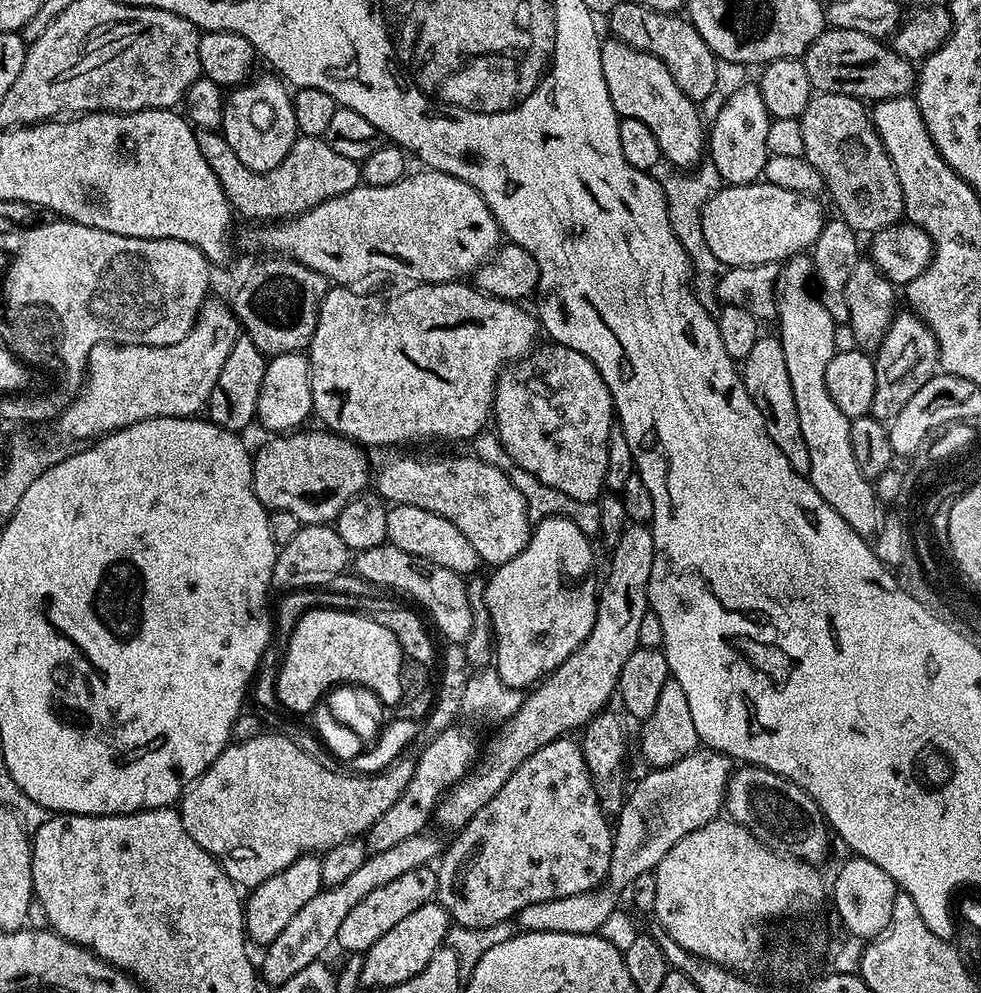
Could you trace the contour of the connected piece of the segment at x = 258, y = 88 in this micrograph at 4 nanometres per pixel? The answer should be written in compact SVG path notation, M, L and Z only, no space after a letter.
M253 75L247 82L233 87L224 98L222 134L238 154L239 160L250 170L274 170L294 146L298 138L294 122L294 106L289 85L279 75Z

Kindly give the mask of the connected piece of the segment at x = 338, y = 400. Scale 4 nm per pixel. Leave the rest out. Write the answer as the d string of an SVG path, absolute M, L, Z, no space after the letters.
M419 282L408 286L405 292L397 296L388 296L383 300L380 296L363 296L360 292L352 292L348 286L329 287L318 314L316 329L312 342L306 349L309 364L312 365L312 411L315 419L320 419L325 429L334 432L346 440L354 440L361 446L368 444L408 444L411 440L465 440L471 441L489 427L492 414L492 399L496 393L496 380L502 369L518 360L524 359L533 351L537 343L538 320L535 315L520 309L519 303L511 300L499 300L480 291L468 282L451 284L422 284Z

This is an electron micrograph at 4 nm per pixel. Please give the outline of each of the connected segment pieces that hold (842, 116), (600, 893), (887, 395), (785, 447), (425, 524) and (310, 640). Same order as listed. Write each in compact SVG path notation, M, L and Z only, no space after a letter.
M821 92L813 95L806 110L800 115L799 121L804 143L803 157L823 178L827 195L832 195L832 200L840 211L837 212L839 219L846 221L858 234L864 232L875 234L905 219L902 186L898 182L898 174L894 170L892 159L882 138L876 133L876 127L872 124L872 117L865 101L846 94Z
M697 750L670 766L649 771L649 776L642 777L637 782L636 789L627 793L624 807L615 817L612 857L606 886L566 898L530 902L530 906L523 908L514 917L517 929L520 932L583 936L599 933L602 922L606 922L606 918L617 911L616 895L623 888L625 891L631 886L638 874L655 870L658 862L666 858L674 842L682 842L686 834L706 826L706 822L721 815L725 807L724 793L728 790L728 777L733 768L733 761L721 752Z
M904 310L893 316L888 332L882 338L880 347L875 349L876 389L871 415L878 420L891 421L892 417L926 386L932 376L937 375L940 351L932 331L911 311Z
M761 334L758 342L754 342L750 354L746 354L742 362L742 375L754 406L758 406L766 422L766 434L770 434L774 446L778 446L778 450L786 454L786 462L790 462L790 466L794 466L796 472L807 474L810 470L810 450L806 450L806 438L802 438L802 425L798 423L798 406L794 406L794 389L790 387L790 374L786 374L786 354L782 354L782 346L775 335Z
M394 504L389 507L386 514L387 543L398 546L398 550L406 550L406 554L422 558L426 562L434 562L438 566L446 566L446 570L454 570L462 577L467 577L476 567L481 567L482 561L478 550L470 546L466 534L446 522L438 514L430 510L418 510L418 506Z
M315 608L297 622L285 652L288 653L276 680L276 696L281 706L292 712L311 713L325 693L337 685L368 688L384 706L394 706L402 698L400 671L406 657L394 634L386 626L378 626L371 615Z

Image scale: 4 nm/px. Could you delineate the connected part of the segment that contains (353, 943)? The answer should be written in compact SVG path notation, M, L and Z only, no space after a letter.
M425 866L418 870L410 870L410 874L402 874L402 878L394 878L394 882L386 882L386 886L378 886L378 890L370 890L350 914L342 921L342 926L336 935L335 947L345 948L348 952L363 954L382 938L382 934L387 934L402 918L407 918L409 914L414 914L418 906L429 903L436 894L436 870L435 867Z

